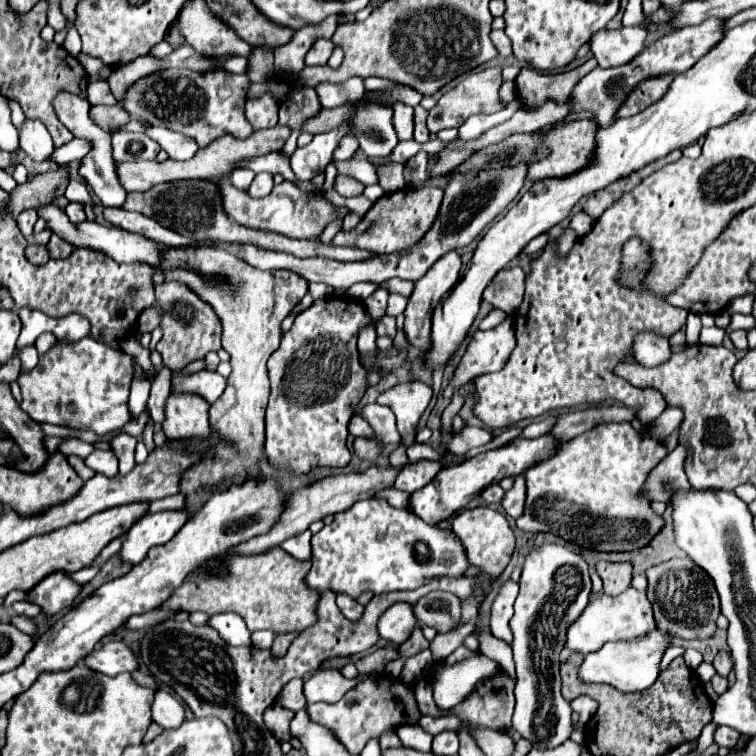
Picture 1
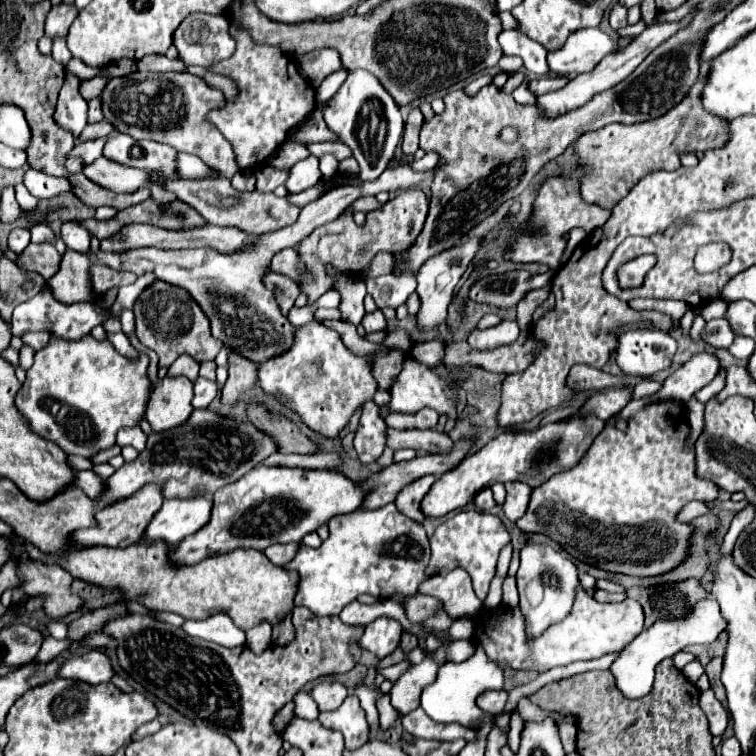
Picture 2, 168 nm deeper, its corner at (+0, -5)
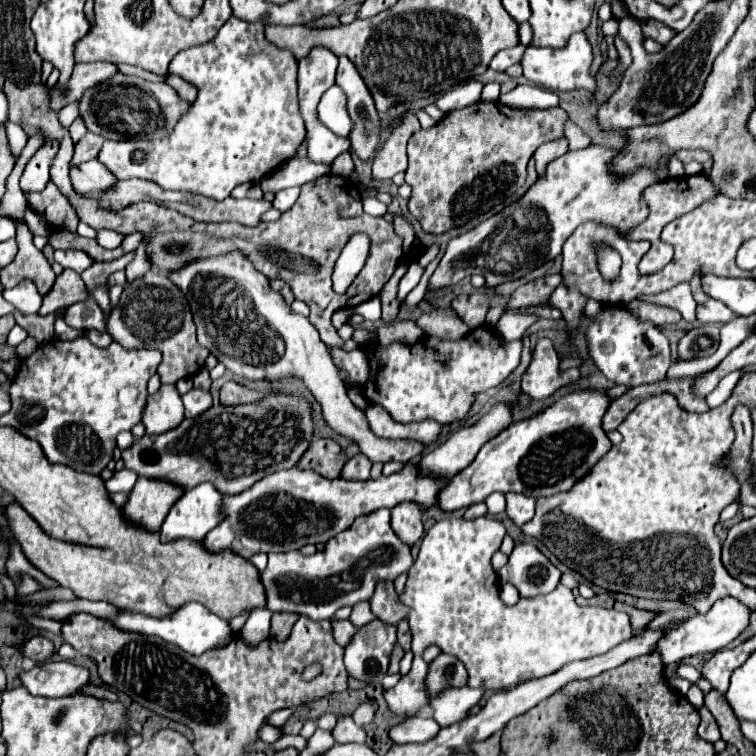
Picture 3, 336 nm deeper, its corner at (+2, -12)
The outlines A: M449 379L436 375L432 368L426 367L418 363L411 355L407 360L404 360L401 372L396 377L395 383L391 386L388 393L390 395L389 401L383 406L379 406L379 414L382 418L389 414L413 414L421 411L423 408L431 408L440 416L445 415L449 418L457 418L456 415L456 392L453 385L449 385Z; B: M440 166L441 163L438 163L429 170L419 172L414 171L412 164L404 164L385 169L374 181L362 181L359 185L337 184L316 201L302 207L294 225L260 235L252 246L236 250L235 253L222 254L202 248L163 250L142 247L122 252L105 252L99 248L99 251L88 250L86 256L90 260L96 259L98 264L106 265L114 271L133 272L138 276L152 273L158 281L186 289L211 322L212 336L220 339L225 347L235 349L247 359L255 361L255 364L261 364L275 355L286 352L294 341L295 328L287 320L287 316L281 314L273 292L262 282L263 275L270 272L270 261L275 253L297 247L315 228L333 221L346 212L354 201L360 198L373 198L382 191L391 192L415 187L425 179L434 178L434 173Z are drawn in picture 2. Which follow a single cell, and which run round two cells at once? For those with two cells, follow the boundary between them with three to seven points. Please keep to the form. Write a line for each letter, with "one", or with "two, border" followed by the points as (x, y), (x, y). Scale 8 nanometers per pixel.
A: one
B: one

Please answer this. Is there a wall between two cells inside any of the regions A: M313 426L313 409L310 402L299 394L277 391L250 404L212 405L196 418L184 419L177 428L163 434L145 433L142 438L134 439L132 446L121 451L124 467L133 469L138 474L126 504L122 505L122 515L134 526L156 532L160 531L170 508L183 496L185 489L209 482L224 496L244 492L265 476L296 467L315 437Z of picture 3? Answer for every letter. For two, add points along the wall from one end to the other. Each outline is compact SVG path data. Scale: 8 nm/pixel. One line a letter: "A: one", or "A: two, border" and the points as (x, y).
A: two, border (138, 477), (146, 476), (149, 478), (168, 479), (186, 488)

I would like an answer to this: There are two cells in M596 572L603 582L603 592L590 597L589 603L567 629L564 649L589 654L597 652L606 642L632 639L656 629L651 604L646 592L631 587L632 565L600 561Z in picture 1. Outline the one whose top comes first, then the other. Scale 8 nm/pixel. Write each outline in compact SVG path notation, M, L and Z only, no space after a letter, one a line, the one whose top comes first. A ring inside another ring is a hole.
M600 561L596 572L603 582L603 593L616 597L631 586L632 565L630 563L611 563Z
M634 587L627 588L616 597L602 592L591 596L583 612L572 621L567 629L564 649L572 650L572 653L589 654L597 652L606 642L643 636L652 629L656 629L656 624L646 592L639 592Z

